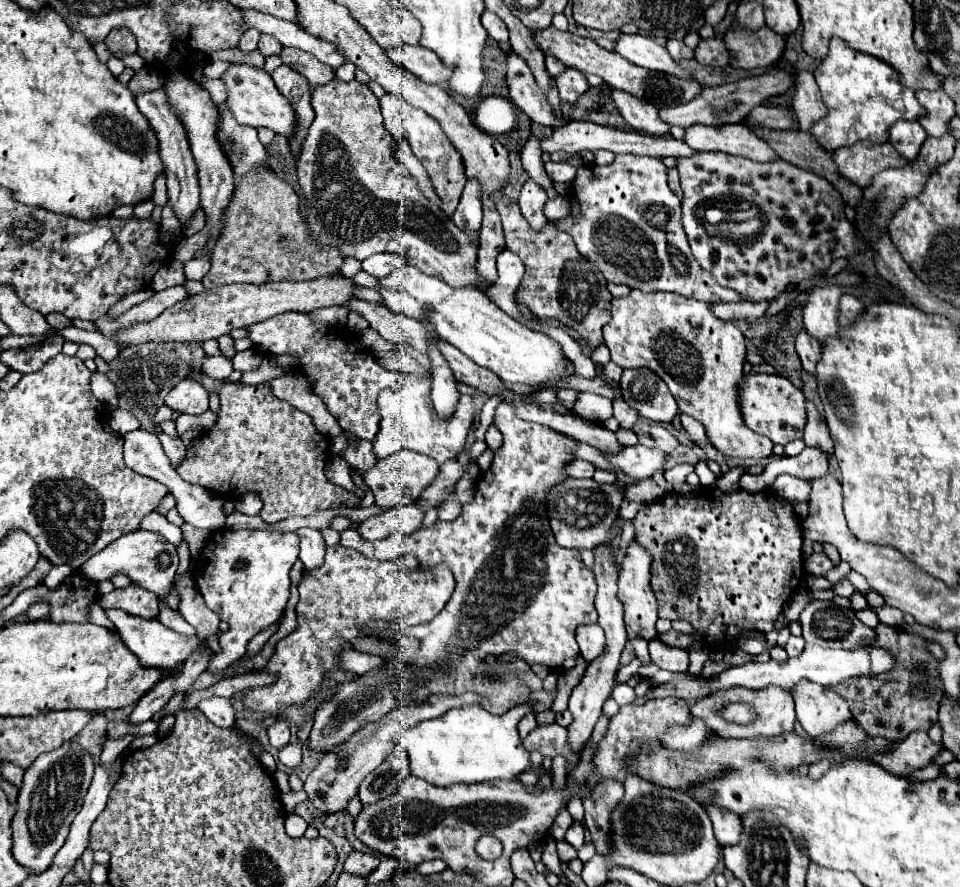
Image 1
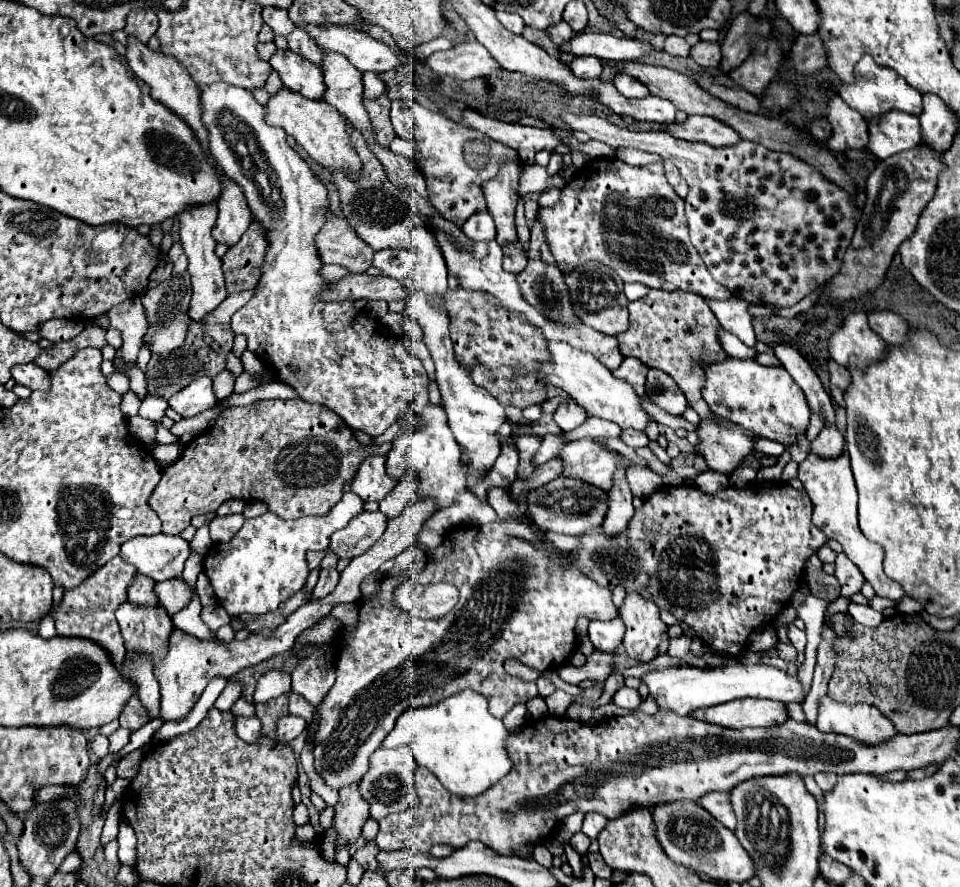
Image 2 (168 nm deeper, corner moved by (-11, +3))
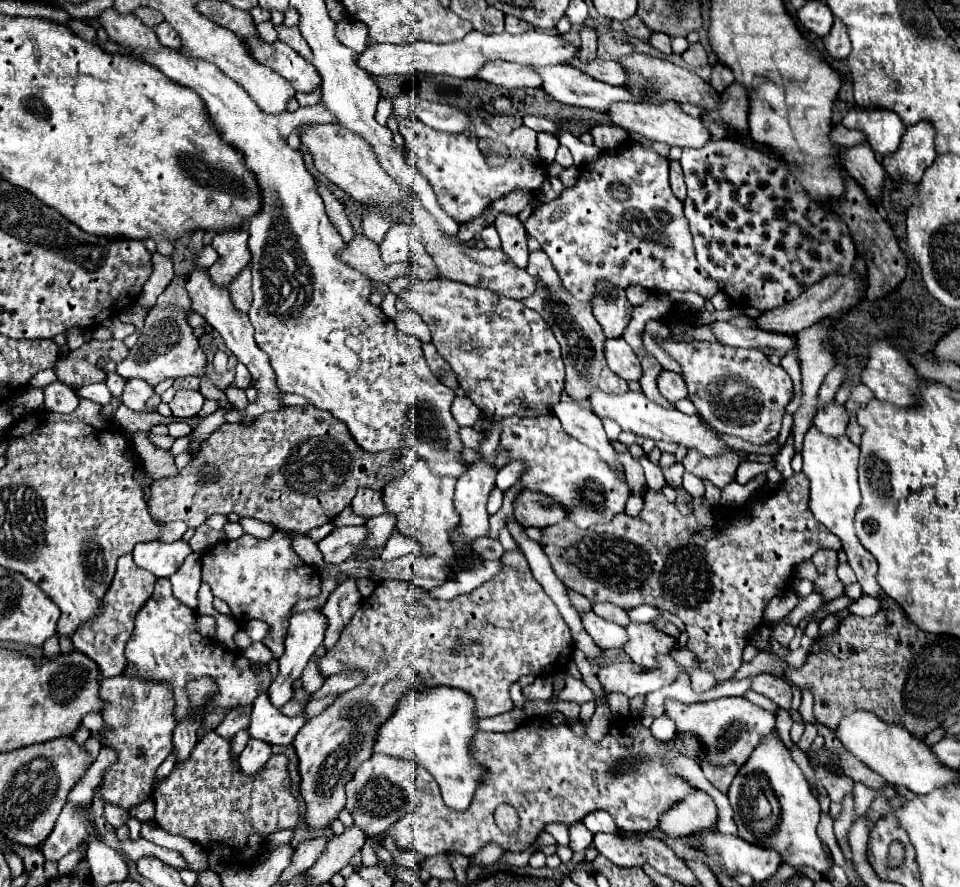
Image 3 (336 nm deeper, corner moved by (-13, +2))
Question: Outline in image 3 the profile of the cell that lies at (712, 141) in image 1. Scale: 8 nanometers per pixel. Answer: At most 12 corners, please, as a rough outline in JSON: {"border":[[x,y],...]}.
{"border":[[612,103],[608,117],[628,133],[702,147],[702,121],[668,103]]}

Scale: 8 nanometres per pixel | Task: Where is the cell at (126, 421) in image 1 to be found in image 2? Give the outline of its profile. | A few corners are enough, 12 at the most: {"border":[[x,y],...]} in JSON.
{"border":[[158,396],[142,400],[138,416],[160,422],[168,404]]}

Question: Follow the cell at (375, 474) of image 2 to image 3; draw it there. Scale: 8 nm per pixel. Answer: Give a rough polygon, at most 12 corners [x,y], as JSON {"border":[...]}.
{"border":[[360,487],[352,511],[364,519],[384,513],[382,493]]}

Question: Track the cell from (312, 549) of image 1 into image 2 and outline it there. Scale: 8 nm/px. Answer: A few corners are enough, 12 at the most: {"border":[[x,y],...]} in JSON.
{"border":[[326,550],[312,598],[324,598],[338,584],[338,556]]}

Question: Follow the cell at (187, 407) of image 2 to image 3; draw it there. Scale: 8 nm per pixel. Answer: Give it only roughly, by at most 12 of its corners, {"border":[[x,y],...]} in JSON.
{"border":[[180,389],[170,401],[174,417],[194,417],[204,395],[194,389]]}

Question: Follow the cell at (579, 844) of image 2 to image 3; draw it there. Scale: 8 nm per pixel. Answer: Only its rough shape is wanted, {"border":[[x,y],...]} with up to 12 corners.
{"border":[[584,823],[568,827],[572,851],[584,851],[592,845],[594,835]]}

